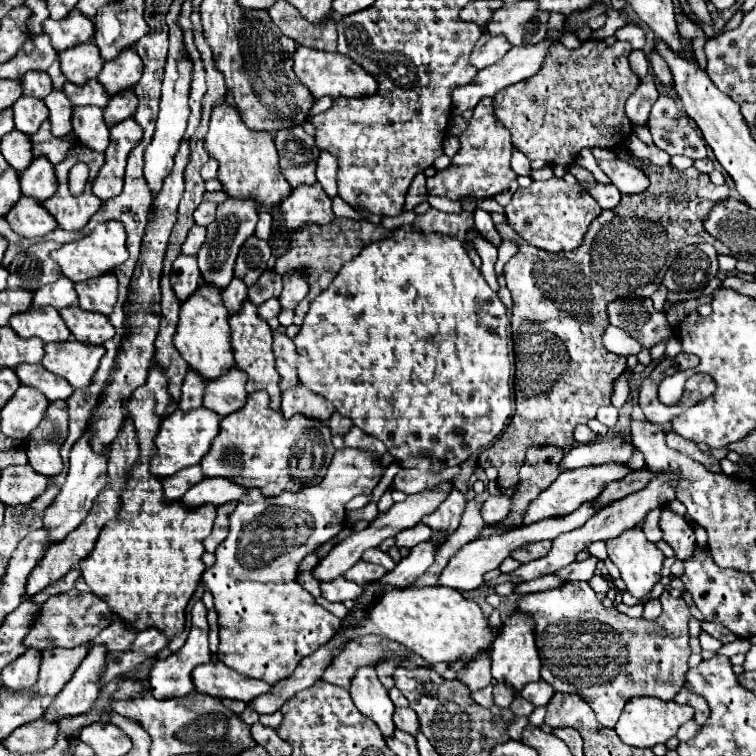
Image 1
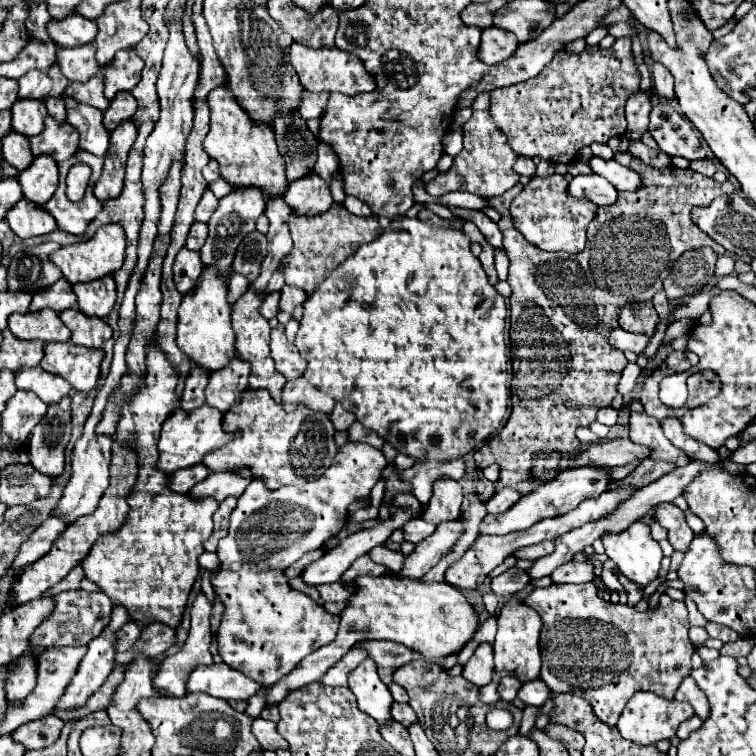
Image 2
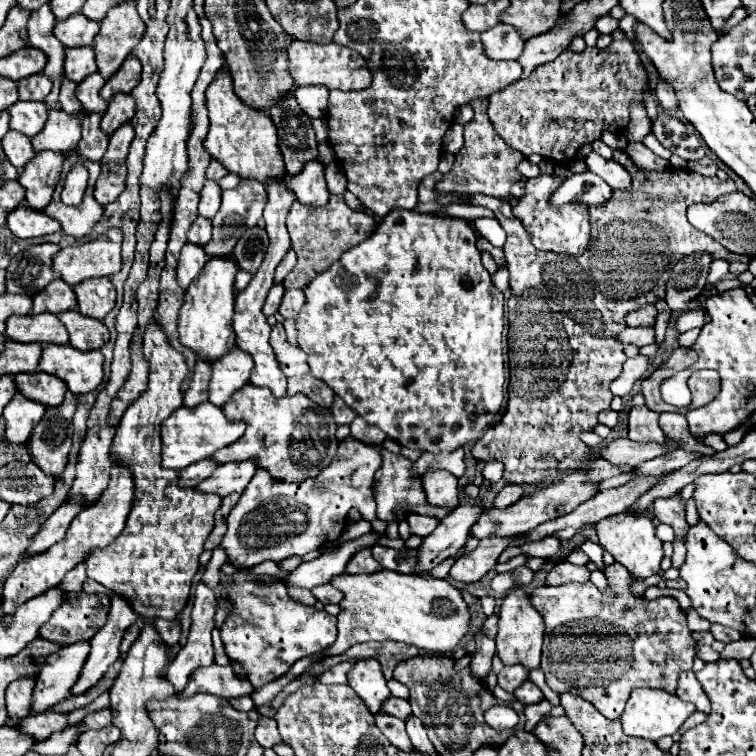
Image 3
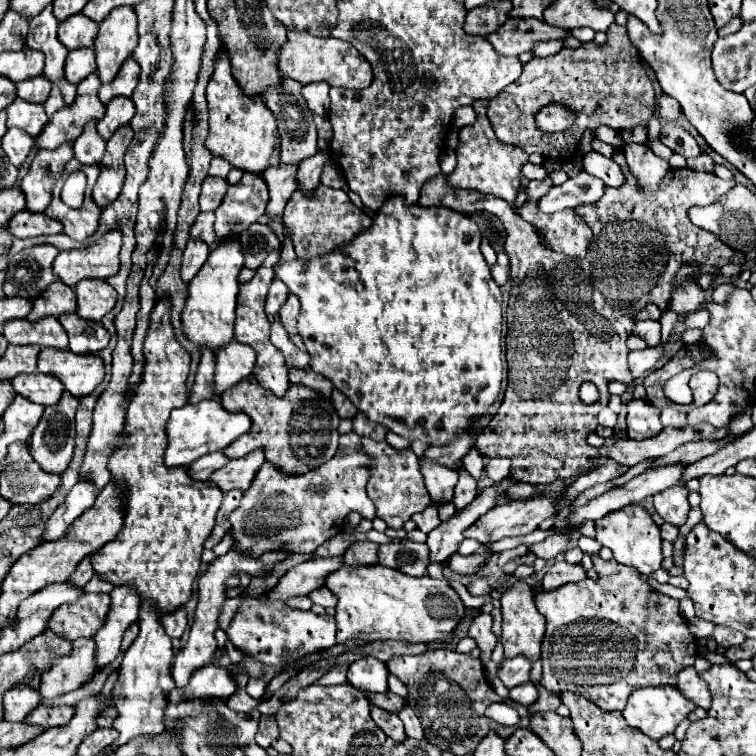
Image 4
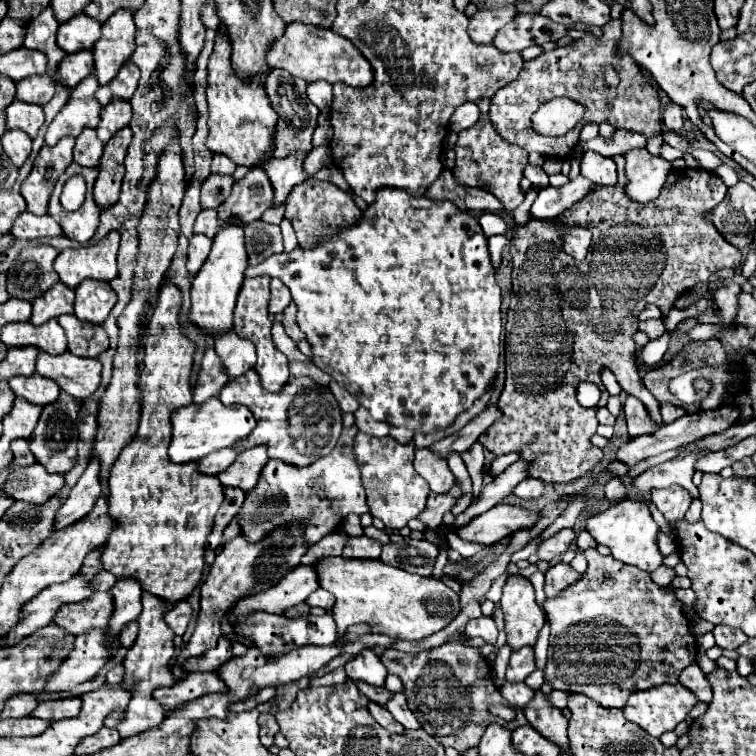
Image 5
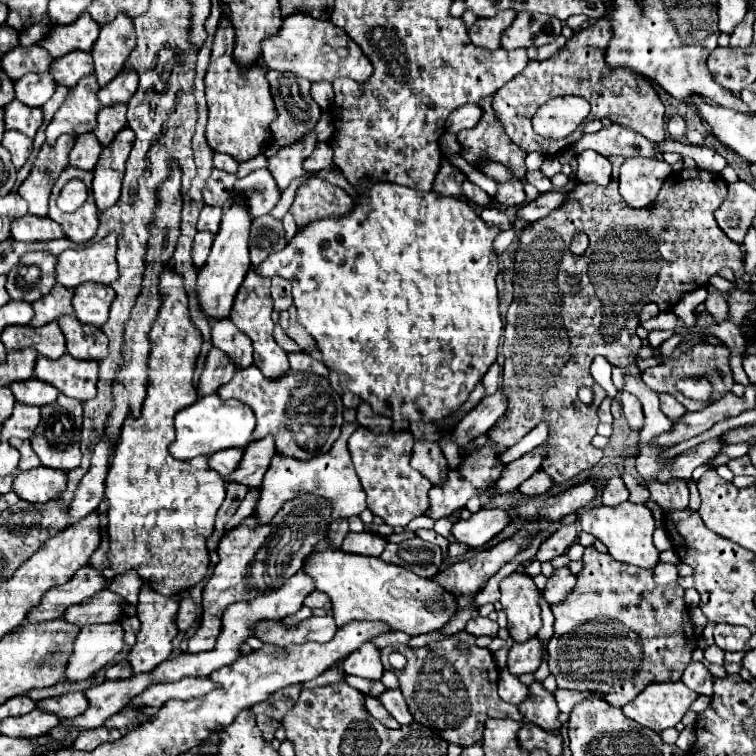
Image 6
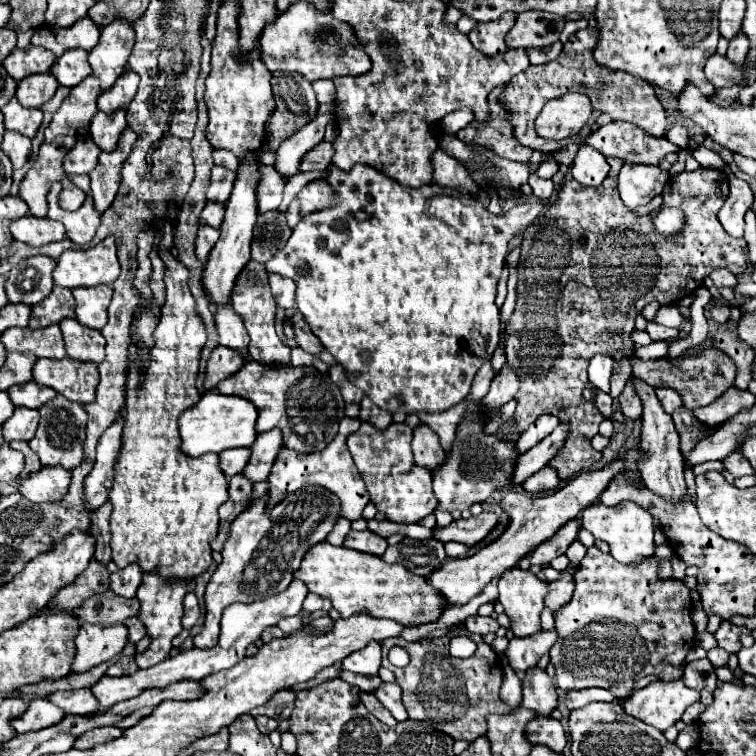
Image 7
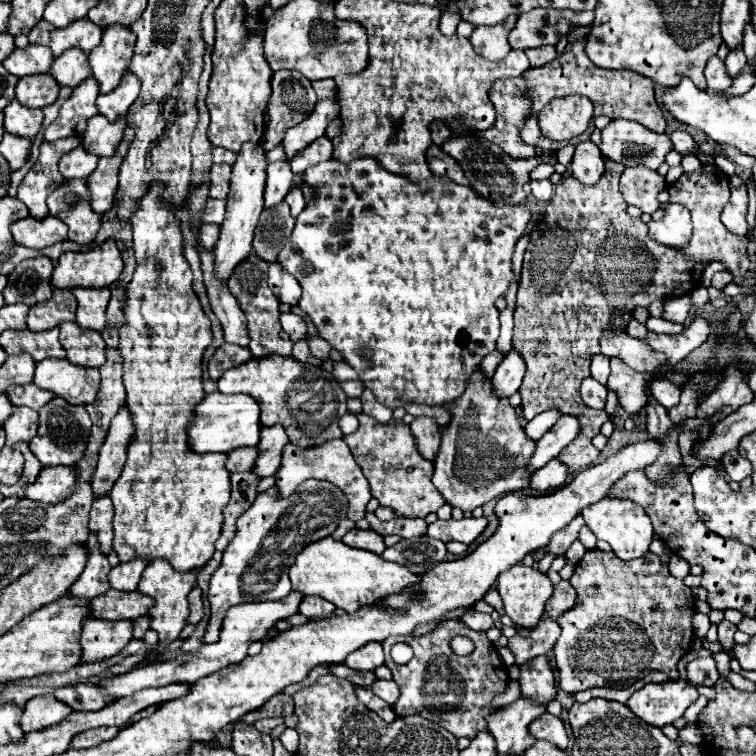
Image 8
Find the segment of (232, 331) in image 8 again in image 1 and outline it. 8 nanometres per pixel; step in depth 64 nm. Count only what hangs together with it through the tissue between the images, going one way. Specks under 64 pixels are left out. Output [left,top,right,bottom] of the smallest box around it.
[204,368,248,418]

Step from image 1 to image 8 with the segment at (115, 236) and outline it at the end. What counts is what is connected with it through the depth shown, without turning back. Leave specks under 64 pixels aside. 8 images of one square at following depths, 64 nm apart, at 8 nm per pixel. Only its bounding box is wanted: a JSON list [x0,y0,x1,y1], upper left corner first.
[52,240,124,288]

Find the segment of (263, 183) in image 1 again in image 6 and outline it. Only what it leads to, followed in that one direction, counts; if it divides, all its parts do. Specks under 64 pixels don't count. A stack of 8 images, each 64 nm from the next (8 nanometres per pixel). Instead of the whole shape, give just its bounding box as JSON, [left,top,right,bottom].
[206,18,276,162]

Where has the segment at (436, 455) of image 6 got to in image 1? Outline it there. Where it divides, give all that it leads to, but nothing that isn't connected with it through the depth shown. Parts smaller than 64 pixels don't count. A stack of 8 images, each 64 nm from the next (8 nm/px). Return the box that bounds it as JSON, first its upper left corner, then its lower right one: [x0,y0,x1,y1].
[422,488,466,544]

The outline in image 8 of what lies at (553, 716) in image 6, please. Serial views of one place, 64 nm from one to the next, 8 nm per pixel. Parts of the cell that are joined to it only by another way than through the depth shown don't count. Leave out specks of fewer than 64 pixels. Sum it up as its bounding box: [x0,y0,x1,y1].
[520,656,556,706]

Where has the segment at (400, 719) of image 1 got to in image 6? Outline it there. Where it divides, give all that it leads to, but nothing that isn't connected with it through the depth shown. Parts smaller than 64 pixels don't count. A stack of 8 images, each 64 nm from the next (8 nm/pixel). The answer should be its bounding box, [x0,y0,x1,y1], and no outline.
[344,676,386,698]

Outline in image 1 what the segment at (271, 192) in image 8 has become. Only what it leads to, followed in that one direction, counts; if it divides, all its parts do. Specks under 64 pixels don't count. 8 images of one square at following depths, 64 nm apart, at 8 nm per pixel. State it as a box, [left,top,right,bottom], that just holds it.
[198,198,258,290]

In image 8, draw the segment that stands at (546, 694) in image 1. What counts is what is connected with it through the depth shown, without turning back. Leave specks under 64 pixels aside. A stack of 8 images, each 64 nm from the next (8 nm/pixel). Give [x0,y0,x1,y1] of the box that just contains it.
[494,680,520,706]

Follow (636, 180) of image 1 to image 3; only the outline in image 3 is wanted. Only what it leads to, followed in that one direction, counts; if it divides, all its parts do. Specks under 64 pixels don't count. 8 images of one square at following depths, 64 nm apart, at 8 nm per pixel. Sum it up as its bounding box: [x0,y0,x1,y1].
[586,152,632,190]

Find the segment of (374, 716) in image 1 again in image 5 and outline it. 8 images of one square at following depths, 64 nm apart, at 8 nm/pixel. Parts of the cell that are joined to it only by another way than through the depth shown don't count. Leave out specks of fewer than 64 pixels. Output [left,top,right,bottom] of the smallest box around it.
[346,648,388,686]

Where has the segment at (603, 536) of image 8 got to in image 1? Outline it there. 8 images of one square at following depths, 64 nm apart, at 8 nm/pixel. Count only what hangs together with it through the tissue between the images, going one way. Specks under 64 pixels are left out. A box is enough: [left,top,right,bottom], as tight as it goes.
[606,528,664,598]

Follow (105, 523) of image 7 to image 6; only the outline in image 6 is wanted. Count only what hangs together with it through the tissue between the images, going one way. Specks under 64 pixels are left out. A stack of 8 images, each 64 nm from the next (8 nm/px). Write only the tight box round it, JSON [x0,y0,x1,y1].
[88,528,108,570]

